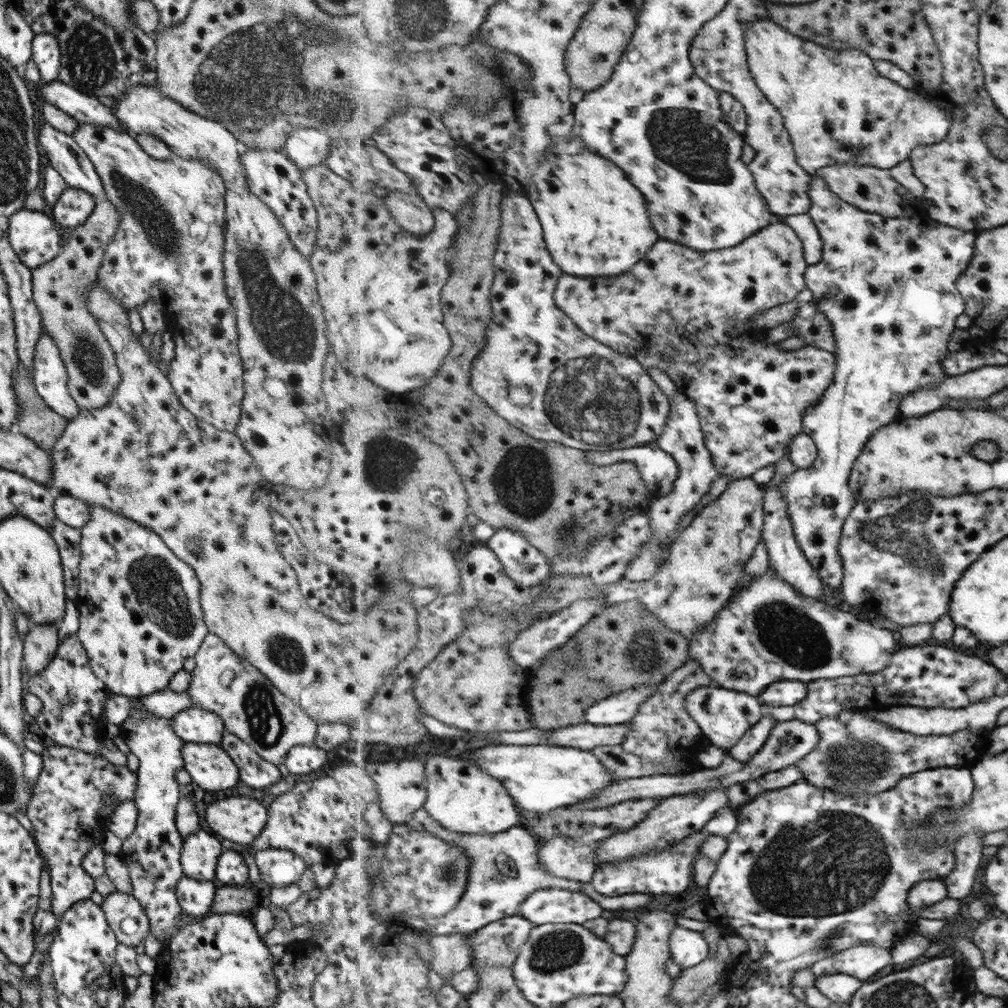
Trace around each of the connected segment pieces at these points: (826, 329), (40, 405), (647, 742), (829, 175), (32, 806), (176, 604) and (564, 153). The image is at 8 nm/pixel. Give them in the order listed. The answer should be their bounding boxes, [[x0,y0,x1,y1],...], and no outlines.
[[792,302,838,352],[13,365,67,451],[622,658,719,775],[814,160,926,218],[25,746,136,915],[73,504,208,698],[526,134,661,278]]

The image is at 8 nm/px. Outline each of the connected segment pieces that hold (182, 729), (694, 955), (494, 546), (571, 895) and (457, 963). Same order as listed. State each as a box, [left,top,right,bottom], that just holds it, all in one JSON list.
[[169,706,224,745],[670,926,709,969],[485,529,553,588],[518,888,605,925],[431,933,473,984]]

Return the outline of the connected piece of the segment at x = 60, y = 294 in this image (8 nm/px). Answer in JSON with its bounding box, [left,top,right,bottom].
[30,199,120,409]

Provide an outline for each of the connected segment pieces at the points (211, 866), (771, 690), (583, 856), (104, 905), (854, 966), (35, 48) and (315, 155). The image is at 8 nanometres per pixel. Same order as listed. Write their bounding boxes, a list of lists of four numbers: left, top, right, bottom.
[[180,830,221,881],[761,680,809,707],[541,836,602,882],[99,891,148,950],[811,943,894,982],[30,34,60,82],[282,127,330,171]]

